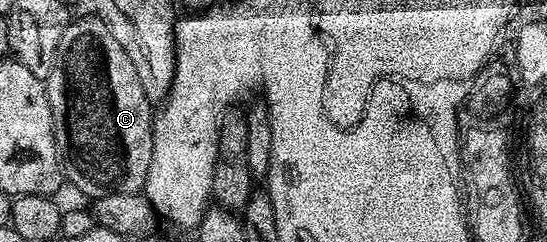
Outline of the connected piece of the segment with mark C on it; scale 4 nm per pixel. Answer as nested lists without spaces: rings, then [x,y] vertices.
[[[98,16],[90,17],[79,19],[76,17],[69,22],[60,38],[59,46],[55,50],[52,70],[46,79],[49,108],[53,112],[53,124],[55,125],[55,146],[59,149],[61,169],[68,183],[71,181],[83,194],[91,194],[90,197],[92,199],[100,198],[106,194],[138,194],[142,191],[147,179],[149,164],[153,156],[153,132],[151,131],[153,125],[153,102],[152,99],[145,96],[145,88],[141,88],[139,77],[137,76],[137,68],[133,68],[133,60],[129,60],[125,48],[121,48],[121,44],[117,44],[113,32],[109,32],[109,28],[102,18]]]

